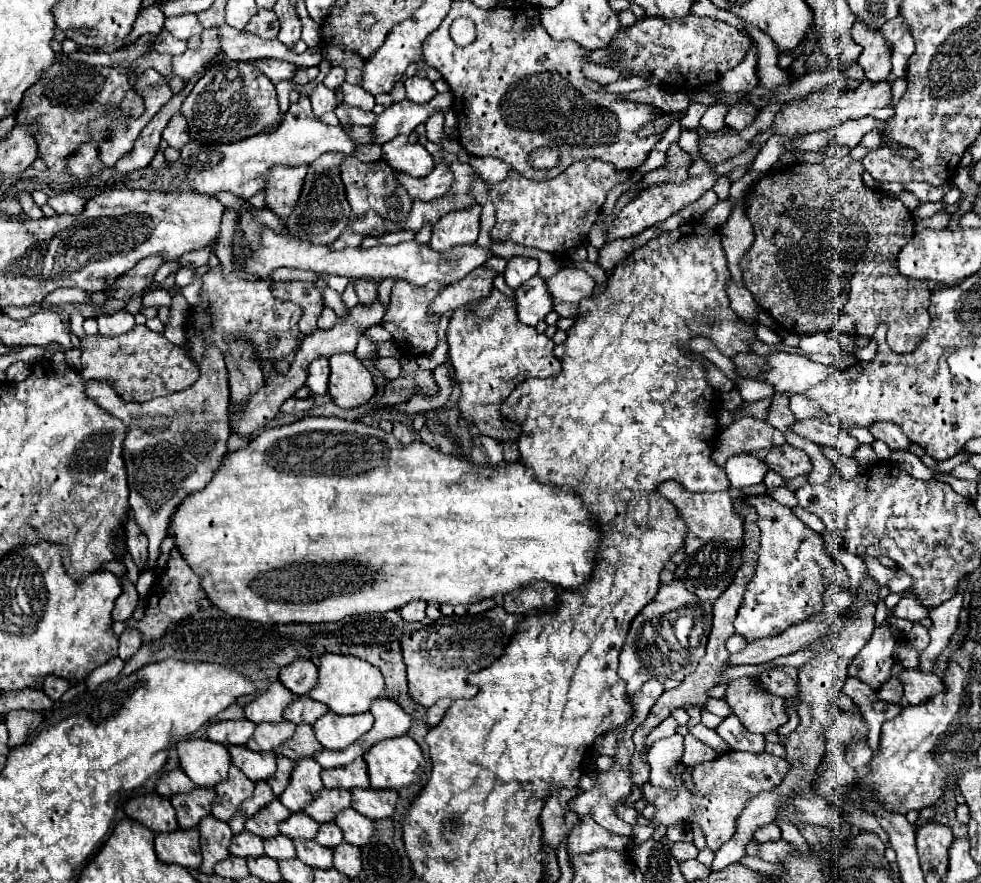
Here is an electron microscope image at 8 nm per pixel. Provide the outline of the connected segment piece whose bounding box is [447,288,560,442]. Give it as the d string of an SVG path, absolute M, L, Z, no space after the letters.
M492 288L490 296L482 298L481 304L489 306L487 308L490 311L478 322L475 314L464 308L456 309L449 320L448 356L452 360L450 364L456 370L456 382L462 388L458 406L462 416L470 418L482 434L492 436L500 442L513 440L520 435L521 427L502 417L502 402L510 396L510 392L514 390L512 386L516 386L518 382L526 378L546 378L558 374L560 360L554 356L554 342L546 334L540 336L536 328L526 326L518 320L514 298L508 298Z

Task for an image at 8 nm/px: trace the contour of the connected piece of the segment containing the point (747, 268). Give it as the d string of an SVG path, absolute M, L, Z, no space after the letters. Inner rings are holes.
M836 142L828 144L824 148L826 158L820 164L794 164L794 166L782 166L776 170L770 170L766 176L762 176L748 192L746 192L746 216L754 226L756 240L752 248L742 256L740 268L744 272L744 286L752 292L756 298L758 306L768 312L782 328L786 328L788 334L814 334L814 332L838 332L838 334L856 334L856 336L872 336L874 328L880 322L886 322L892 328L892 338L890 338L890 348L894 352L912 352L922 338L926 336L926 330L930 328L930 316L928 316L928 306L930 306L930 288L922 286L922 282L906 282L896 270L896 256L900 246L904 246L904 240L910 240L914 236L914 218L910 210L892 194L884 190L872 190L866 188L860 176L860 168L864 168L860 162L854 162L848 152L848 146L840 146ZM884 224L892 224L892 230L888 232Z

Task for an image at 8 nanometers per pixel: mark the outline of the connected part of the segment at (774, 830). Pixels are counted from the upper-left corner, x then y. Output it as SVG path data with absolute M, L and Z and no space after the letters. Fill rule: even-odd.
M774 822L768 824L768 826L764 826L764 828L760 828L760 830L756 830L756 834L754 834L754 840L758 844L772 842L772 840L778 840L778 838L780 838L780 828Z

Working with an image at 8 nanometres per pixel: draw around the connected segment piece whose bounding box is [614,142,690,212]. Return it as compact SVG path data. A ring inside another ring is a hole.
M678 142L670 144L666 164L664 164L662 168L658 168L658 170L652 170L652 172L644 174L640 182L636 182L630 190L626 190L626 192L618 198L614 210L618 212L618 208L622 208L624 204L628 204L628 202L630 202L636 194L640 194L644 188L650 188L650 186L654 186L654 184L662 184L662 182L666 182L666 180L668 180L668 182L674 182L674 184L686 182L684 176L688 176L688 168L690 168L690 156L678 146Z

